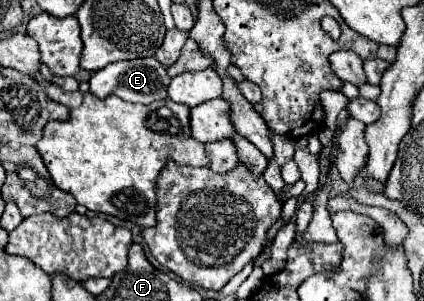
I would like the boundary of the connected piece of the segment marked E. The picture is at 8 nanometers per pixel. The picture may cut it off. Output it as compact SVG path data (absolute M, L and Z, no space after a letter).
M139 58L139 60L123 60L105 66L103 70L97 70L91 74L91 94L97 98L107 98L111 94L127 100L127 102L137 102L137 104L151 104L155 100L165 100L167 98L167 88L169 88L171 76L167 70L155 60L155 58Z

